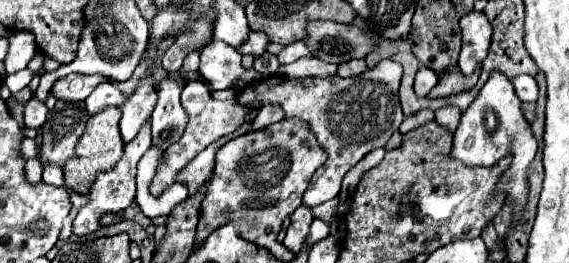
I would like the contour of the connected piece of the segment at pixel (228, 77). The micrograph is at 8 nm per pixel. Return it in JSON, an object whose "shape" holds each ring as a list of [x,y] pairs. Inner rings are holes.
{"shape":[[[212,40],[200,54],[200,72],[214,90],[228,90],[238,80],[244,80],[246,84],[262,80],[262,74],[254,68],[244,68],[240,58],[238,50],[230,44]]]}

